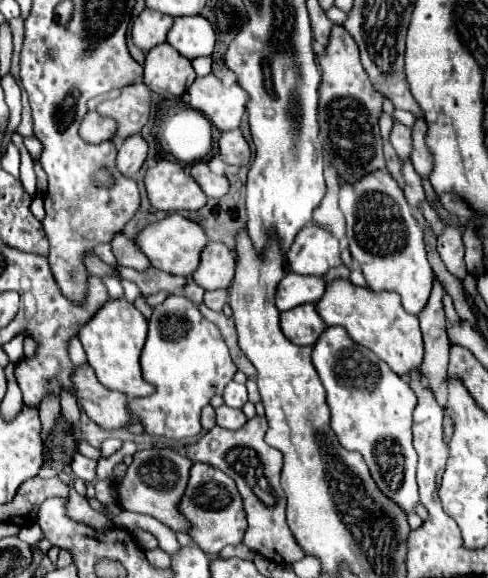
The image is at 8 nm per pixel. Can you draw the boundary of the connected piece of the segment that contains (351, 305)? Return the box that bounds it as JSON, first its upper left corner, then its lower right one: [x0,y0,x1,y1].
[315,278,423,376]

